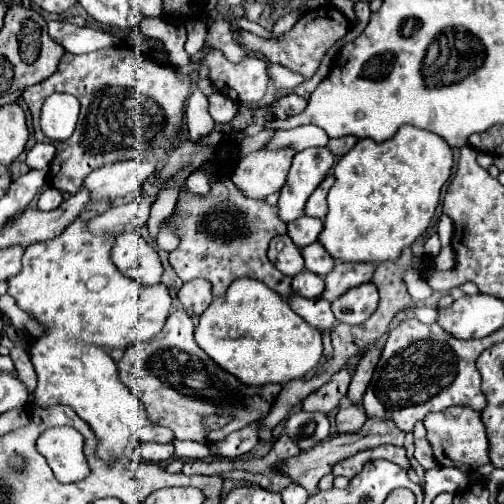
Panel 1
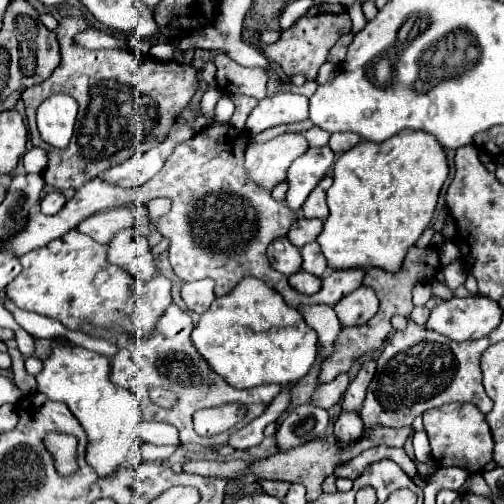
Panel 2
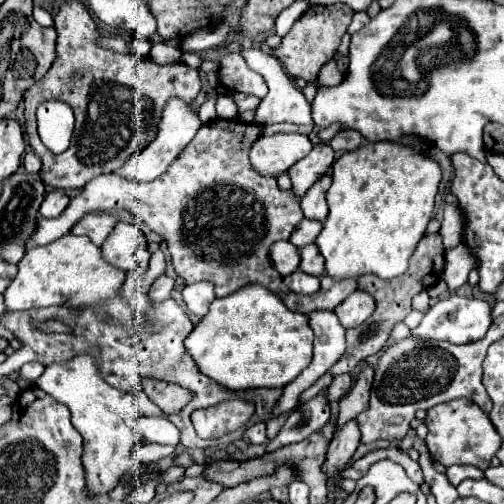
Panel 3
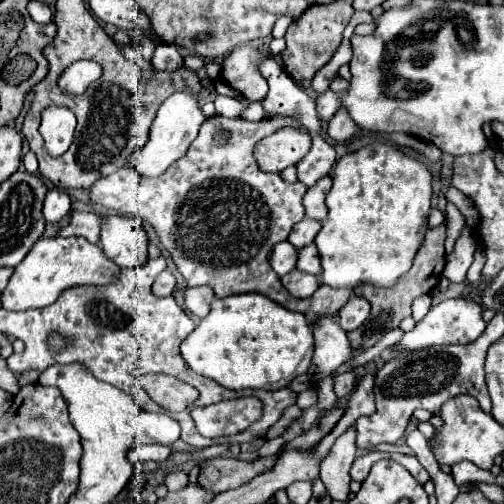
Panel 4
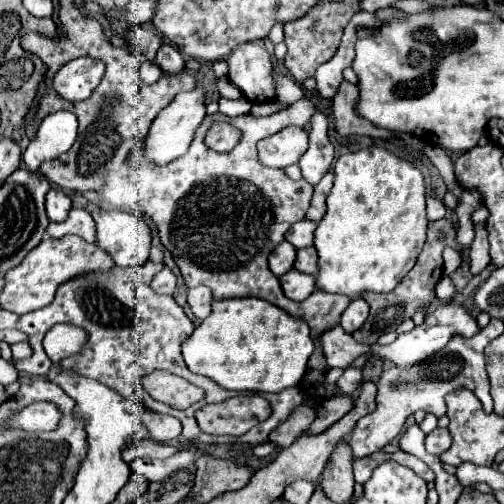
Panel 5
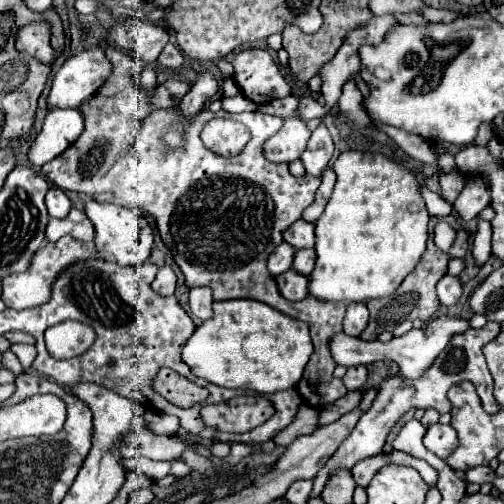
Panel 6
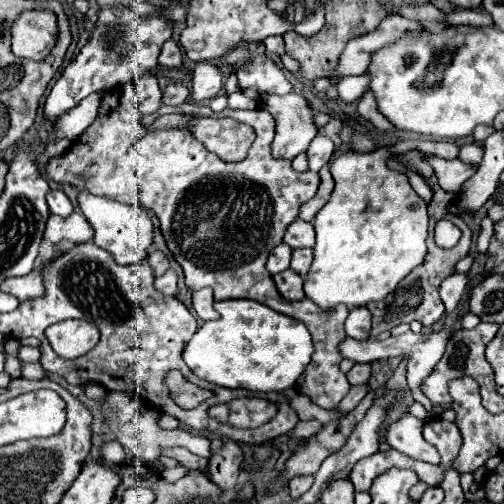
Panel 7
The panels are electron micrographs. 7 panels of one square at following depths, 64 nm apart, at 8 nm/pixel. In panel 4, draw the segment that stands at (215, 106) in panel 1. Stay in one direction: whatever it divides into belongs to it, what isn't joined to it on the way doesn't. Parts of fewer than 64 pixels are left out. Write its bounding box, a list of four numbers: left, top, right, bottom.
[214,96,244,118]

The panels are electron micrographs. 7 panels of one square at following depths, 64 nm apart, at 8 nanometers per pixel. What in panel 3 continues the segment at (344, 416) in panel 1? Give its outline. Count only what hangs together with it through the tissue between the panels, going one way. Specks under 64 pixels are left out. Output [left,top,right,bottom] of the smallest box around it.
[326,420,360,484]

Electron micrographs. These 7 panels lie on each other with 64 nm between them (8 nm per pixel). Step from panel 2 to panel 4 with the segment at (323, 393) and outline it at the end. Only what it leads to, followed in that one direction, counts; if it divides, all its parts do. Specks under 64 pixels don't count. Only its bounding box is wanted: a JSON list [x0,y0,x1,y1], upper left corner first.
[334,372,356,398]

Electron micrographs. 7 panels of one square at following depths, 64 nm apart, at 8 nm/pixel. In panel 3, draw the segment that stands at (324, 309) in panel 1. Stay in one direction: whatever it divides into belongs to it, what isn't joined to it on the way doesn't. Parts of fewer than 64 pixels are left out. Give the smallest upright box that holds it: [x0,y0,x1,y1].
[242,310,344,444]

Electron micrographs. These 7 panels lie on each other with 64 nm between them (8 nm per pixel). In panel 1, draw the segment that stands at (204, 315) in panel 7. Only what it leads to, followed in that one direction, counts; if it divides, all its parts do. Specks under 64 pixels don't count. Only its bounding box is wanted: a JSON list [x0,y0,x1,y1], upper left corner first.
[178,278,212,316]

